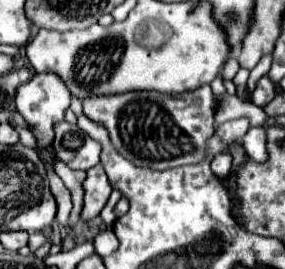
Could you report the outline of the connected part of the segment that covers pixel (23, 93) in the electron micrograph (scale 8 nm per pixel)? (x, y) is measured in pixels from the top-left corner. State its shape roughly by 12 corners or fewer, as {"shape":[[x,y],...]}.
{"shape":[[36,74],[16,94],[16,112],[54,168],[54,126],[70,106],[56,74]]}

